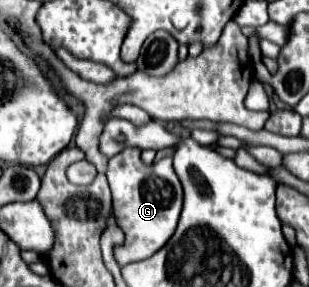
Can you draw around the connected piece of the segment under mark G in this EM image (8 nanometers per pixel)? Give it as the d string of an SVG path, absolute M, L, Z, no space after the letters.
M139 147L123 149L121 153L109 159L109 169L107 169L107 181L113 195L117 225L125 233L123 245L113 247L115 259L121 267L133 261L143 261L153 257L175 231L183 205L183 189L177 175L173 173L171 157L165 157L153 165L143 165L139 157L129 157L129 153L141 153L141 149Z

